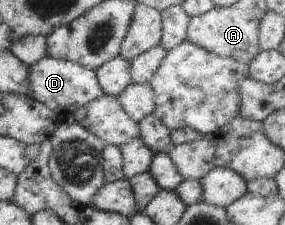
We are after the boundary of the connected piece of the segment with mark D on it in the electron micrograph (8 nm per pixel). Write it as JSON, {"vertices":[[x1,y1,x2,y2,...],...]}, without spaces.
{"vertices":[[50,56,40,59,36,65,28,66,28,83,30,83,30,96,36,101,44,103,56,115,60,115,60,113,71,115,82,105,86,105,88,101,94,101,103,94,98,85,95,70]]}

